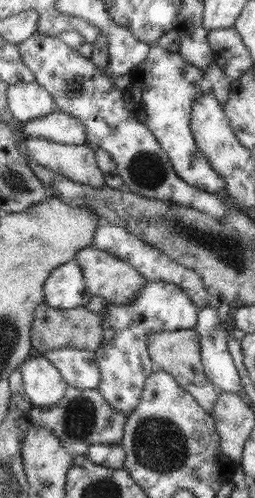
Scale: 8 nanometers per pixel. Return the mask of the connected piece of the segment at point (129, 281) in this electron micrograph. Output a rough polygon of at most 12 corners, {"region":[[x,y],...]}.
{"region":[[95,247],[80,250],[88,290],[129,304],[148,281],[132,264]]}

